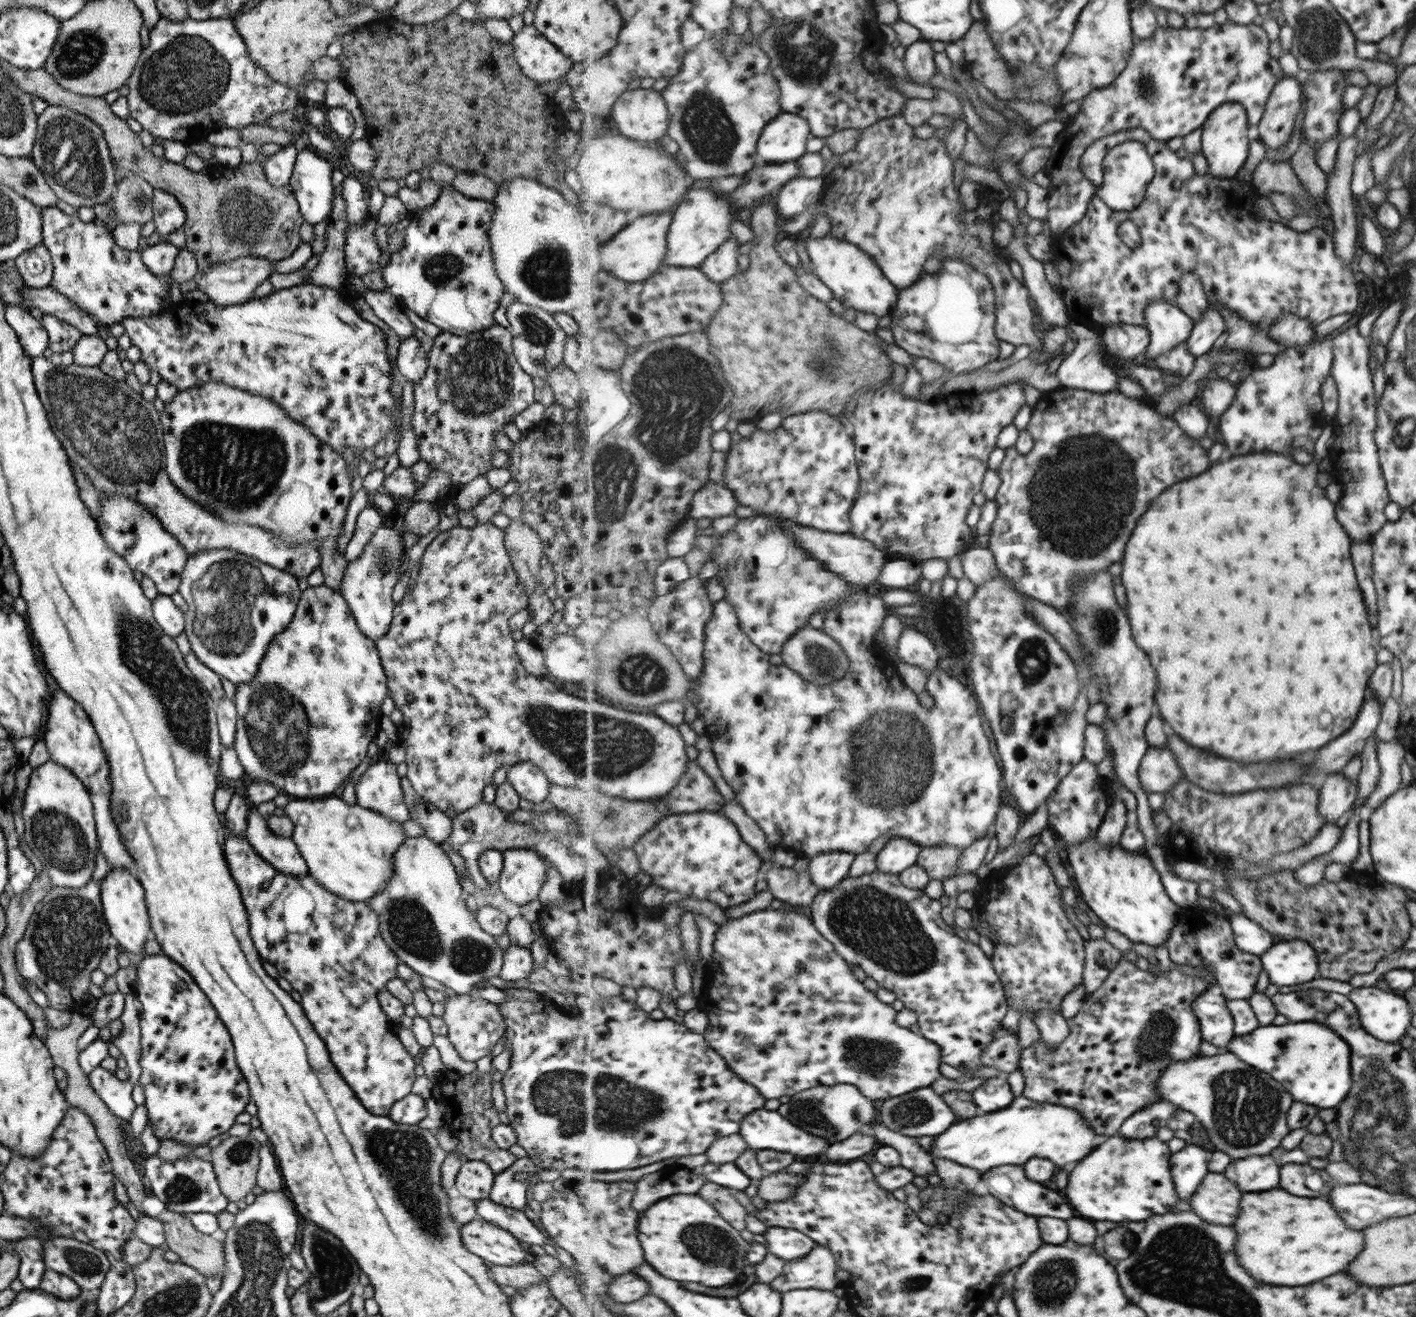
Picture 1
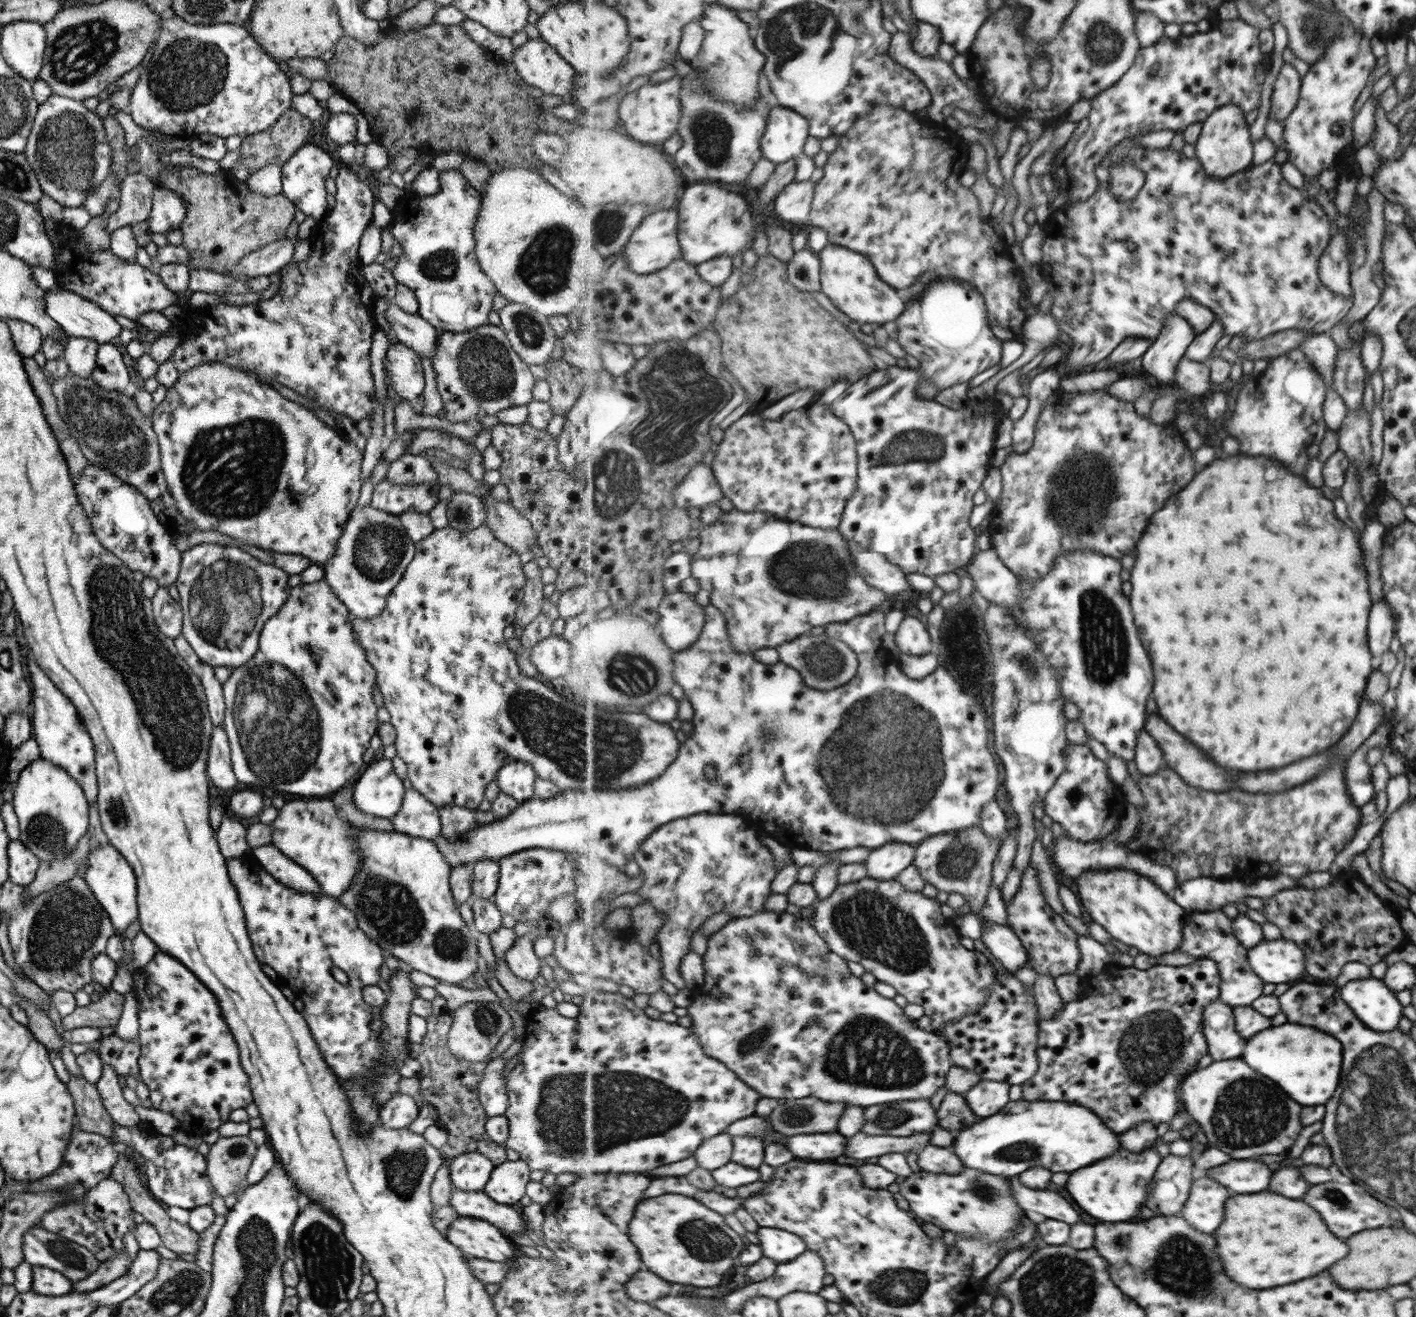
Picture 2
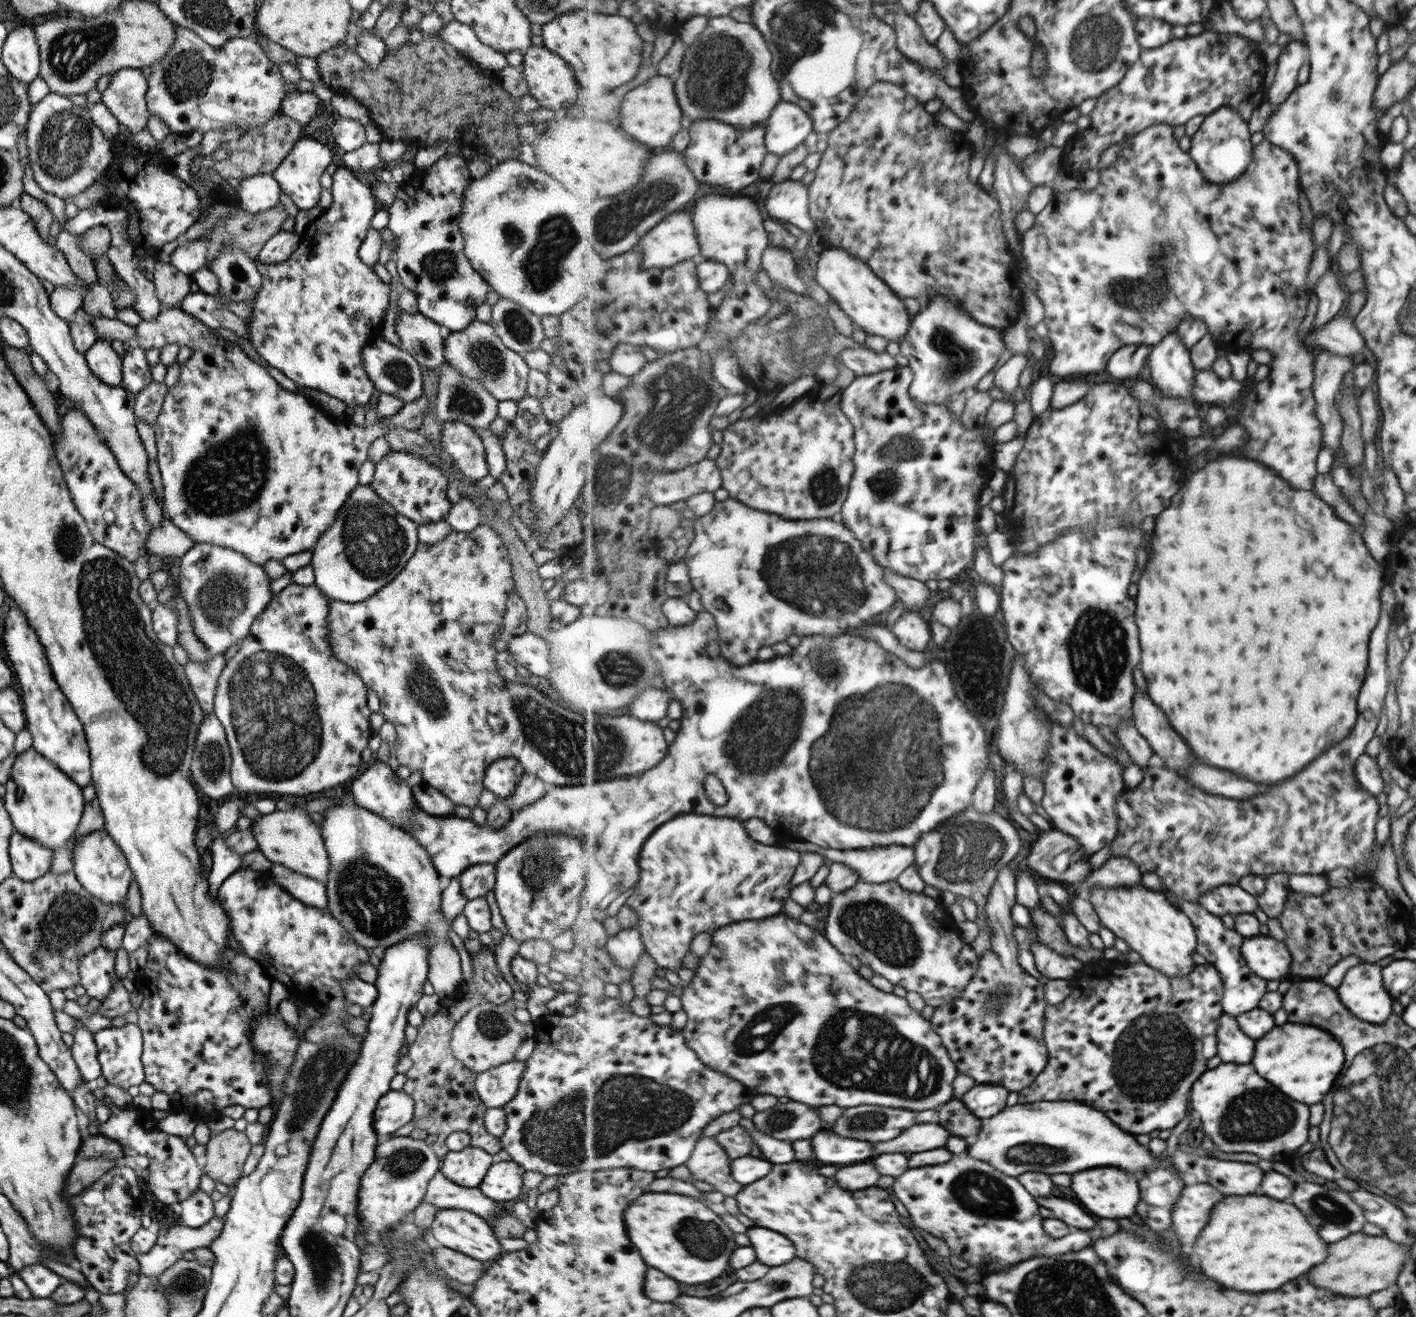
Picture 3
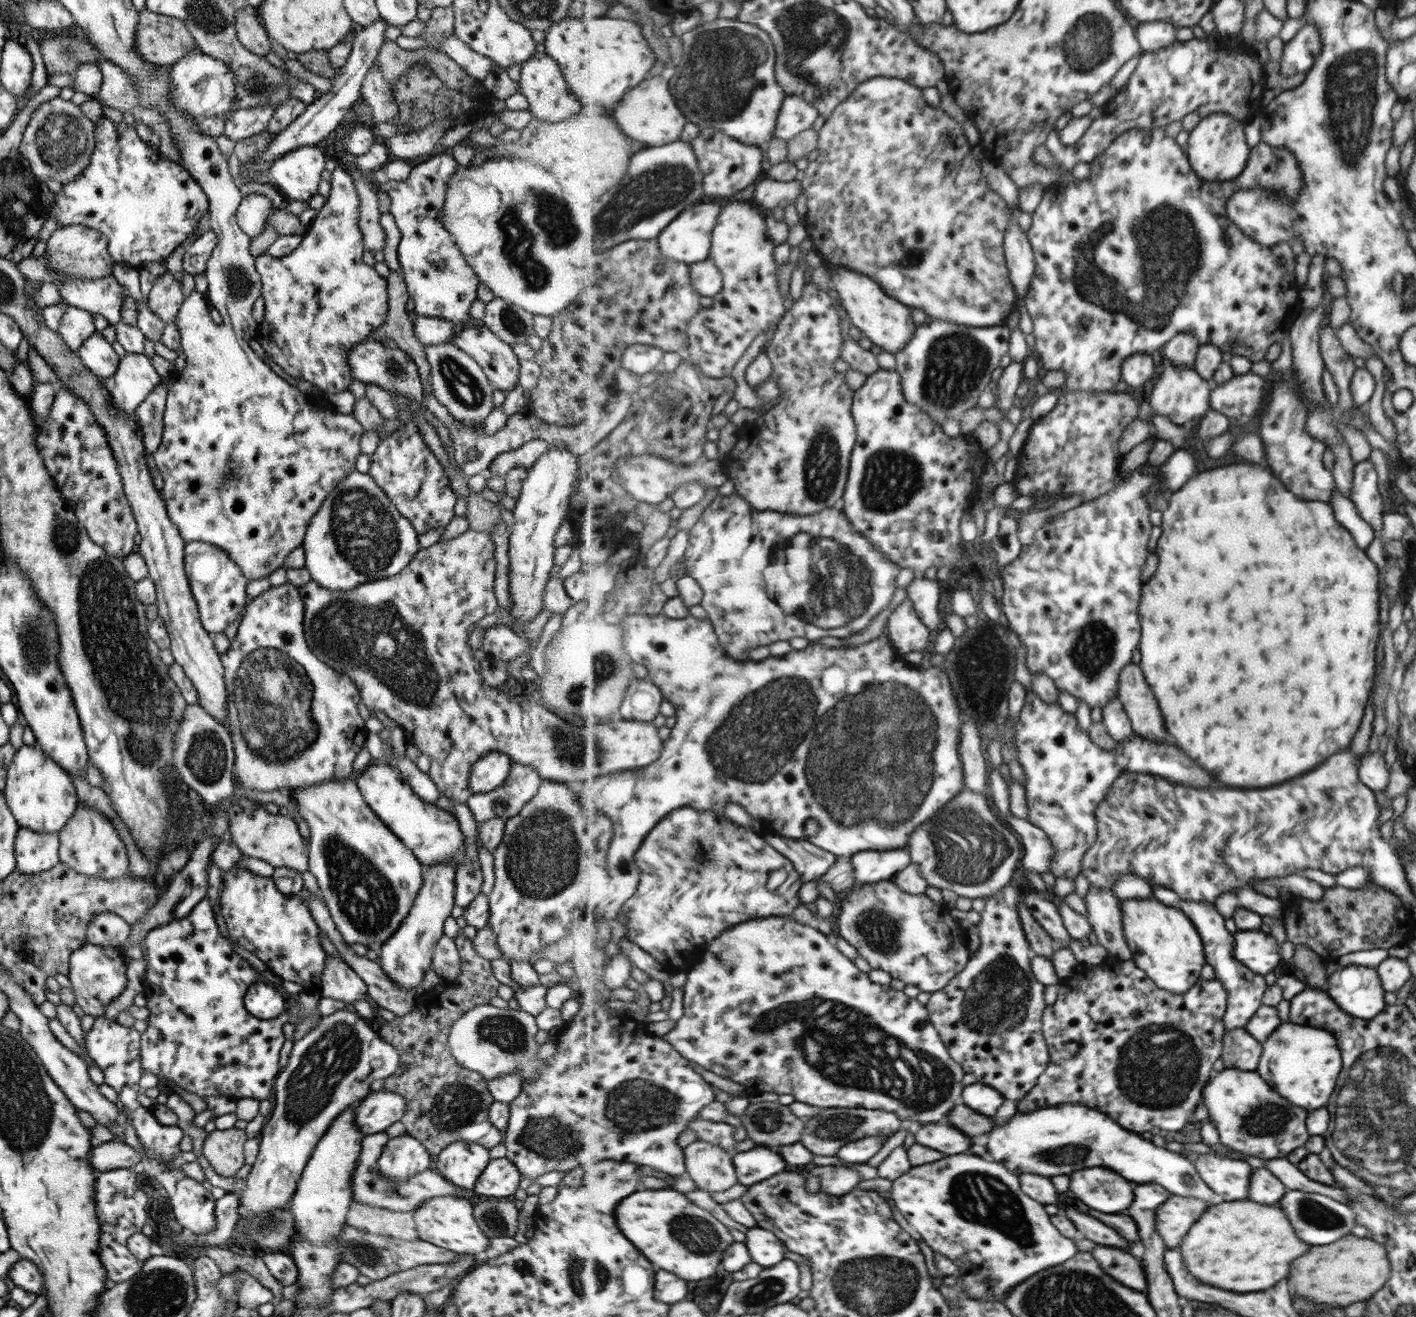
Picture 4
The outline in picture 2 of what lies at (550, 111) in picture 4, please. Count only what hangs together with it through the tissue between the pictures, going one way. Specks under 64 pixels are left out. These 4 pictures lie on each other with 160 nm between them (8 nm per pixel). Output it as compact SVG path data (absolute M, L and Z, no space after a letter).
M527 39L511 58L516 73L542 94L555 94L563 102L572 98L573 67L541 39Z

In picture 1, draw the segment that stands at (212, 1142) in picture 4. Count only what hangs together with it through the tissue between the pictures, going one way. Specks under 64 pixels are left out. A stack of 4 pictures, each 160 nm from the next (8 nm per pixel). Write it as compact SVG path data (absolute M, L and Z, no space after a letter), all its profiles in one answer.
M251 1135L227 1136L214 1148L210 1148L211 1164L219 1191L229 1204L241 1205L249 1192L255 1192L255 1180L258 1170L258 1148L260 1142L253 1140Z

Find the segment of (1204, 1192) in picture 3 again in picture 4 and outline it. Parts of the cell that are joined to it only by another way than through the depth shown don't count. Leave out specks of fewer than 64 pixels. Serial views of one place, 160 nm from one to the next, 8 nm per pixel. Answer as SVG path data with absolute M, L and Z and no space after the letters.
M1173 1195L1157 1210L1157 1230L1169 1248L1183 1242L1191 1226L1208 1211L1205 1202L1192 1197Z

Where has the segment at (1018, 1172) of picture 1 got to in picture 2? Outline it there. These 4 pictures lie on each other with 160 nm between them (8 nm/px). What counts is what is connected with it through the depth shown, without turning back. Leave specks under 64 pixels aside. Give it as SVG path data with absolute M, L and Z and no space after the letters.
M1020 1177L1007 1180L1009 1180L1009 1186L1013 1188L1011 1192L1017 1194L1015 1200L1019 1200L1021 1206L1025 1206L1025 1210L1045 1214L1047 1218L1053 1218L1053 1220L1063 1220L1067 1224L1081 1222L1079 1210L1075 1210L1073 1204L1067 1198L1063 1198L1061 1194L1049 1192L1049 1190L1031 1190L1031 1188L1023 1186Z

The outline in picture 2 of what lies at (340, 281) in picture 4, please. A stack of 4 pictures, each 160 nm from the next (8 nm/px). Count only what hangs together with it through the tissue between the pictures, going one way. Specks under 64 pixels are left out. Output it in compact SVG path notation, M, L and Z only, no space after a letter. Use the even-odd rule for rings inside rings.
M341 166L338 169L337 175L334 178L335 182L335 204L331 210L327 211L325 217L317 222L313 228L313 233L310 237L309 249L311 249L309 256L305 262L299 262L299 264L293 264L289 262L285 267L282 267L279 272L279 277L281 281L278 287L278 291L270 298L263 301L249 303L245 305L227 305L226 303L219 303L216 307L204 307L203 309L195 309L193 307L183 307L182 317L183 317L183 328L181 328L181 338L179 338L179 346L177 346L171 355L172 361L175 363L175 368L179 373L189 370L191 367L197 366L202 362L224 362L230 367L236 369L246 370L248 373L254 374L262 383L269 383L269 379L279 382L283 386L287 386L299 394L299 396L304 396L307 398L312 398L313 402L317 402L323 410L337 412L343 416L350 418L352 422L357 424L361 418L368 418L372 415L372 408L375 406L376 398L374 397L373 381L371 378L370 362L369 362L369 352L371 348L371 336L373 336L376 325L371 317L372 303L375 301L376 297L374 295L373 289L365 282L363 278L362 268L363 264L358 260L357 250L361 236L367 229L367 226L371 224L372 221L372 207L375 202L371 191L365 185L363 181L359 181L354 173L351 173L349 169ZM195 318L195 342L191 340L191 320Z

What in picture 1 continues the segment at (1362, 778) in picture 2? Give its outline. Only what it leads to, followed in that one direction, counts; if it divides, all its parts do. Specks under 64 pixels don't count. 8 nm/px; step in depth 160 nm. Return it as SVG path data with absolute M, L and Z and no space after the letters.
M1341 772L1331 773L1319 788L1317 814L1324 823L1333 824L1344 812L1350 810L1355 799L1356 783L1353 784Z

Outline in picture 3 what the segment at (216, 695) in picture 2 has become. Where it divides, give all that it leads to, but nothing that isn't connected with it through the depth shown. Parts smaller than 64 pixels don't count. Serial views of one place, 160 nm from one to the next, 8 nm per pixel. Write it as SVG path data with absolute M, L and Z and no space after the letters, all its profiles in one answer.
M214 654L205 663L188 661L182 665L187 683L204 714L213 714L213 698L218 676L224 667L223 655Z

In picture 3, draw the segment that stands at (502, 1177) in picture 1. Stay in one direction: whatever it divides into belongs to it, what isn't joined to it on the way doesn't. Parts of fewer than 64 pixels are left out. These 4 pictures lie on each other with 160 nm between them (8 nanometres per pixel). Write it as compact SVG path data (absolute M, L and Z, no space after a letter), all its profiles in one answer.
M494 1159L477 1189L487 1199L495 1203L506 1202L509 1206L517 1200L517 1196L521 1193L523 1174L525 1171L515 1162L511 1160L502 1162Z

